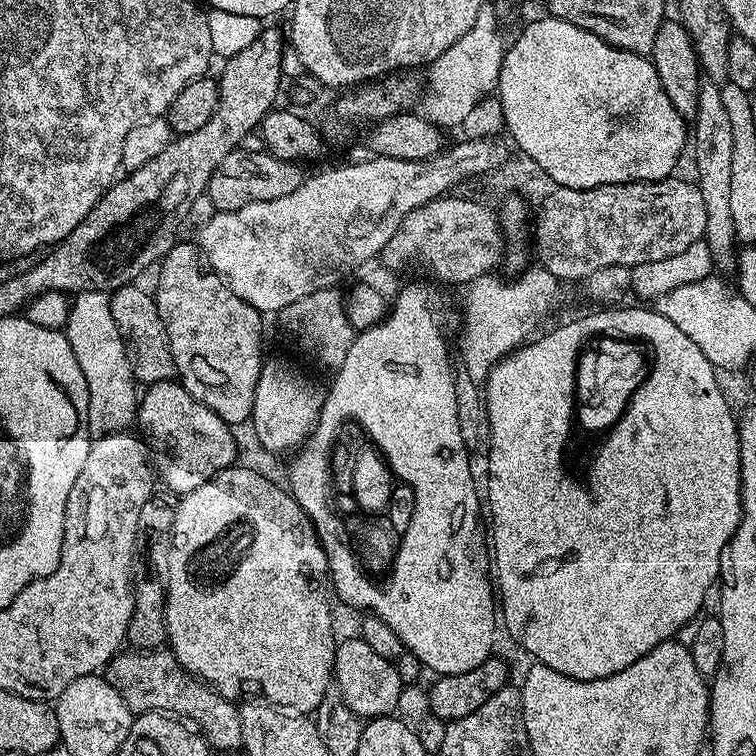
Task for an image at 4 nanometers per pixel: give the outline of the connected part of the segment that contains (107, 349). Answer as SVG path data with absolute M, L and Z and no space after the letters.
M102 292L79 293L68 309L66 335L78 366L82 366L82 378L86 378L89 433L97 437L125 431L136 418L138 385L132 377L124 339L114 322L111 299Z

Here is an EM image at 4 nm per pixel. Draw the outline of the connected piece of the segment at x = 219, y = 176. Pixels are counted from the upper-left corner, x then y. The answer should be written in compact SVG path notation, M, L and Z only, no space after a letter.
M237 150L231 152L218 166L218 170L212 172L208 183L206 194L210 202L218 212L237 212L242 206L250 202L262 202L282 198L298 186L302 186L306 179L306 172L303 172L299 163L290 160L279 160L276 156L269 156L267 151L244 152Z

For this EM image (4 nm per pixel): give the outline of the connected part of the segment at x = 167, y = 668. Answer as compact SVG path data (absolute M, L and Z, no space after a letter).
M124 650L112 657L106 669L111 688L118 690L133 714L163 712L191 722L213 749L232 752L243 749L240 709L229 697L191 676L171 650Z

